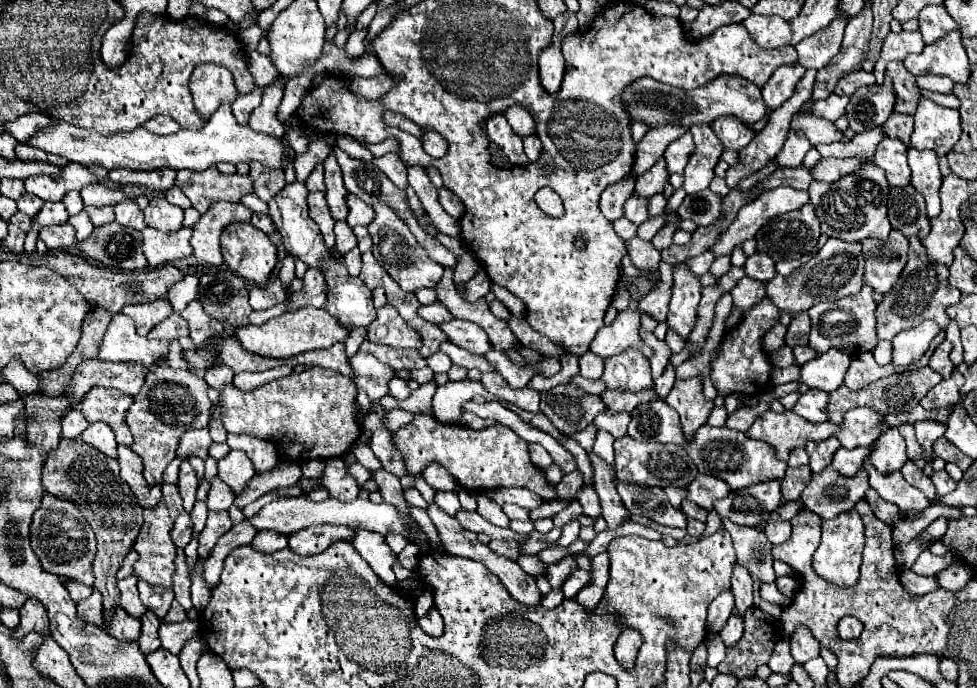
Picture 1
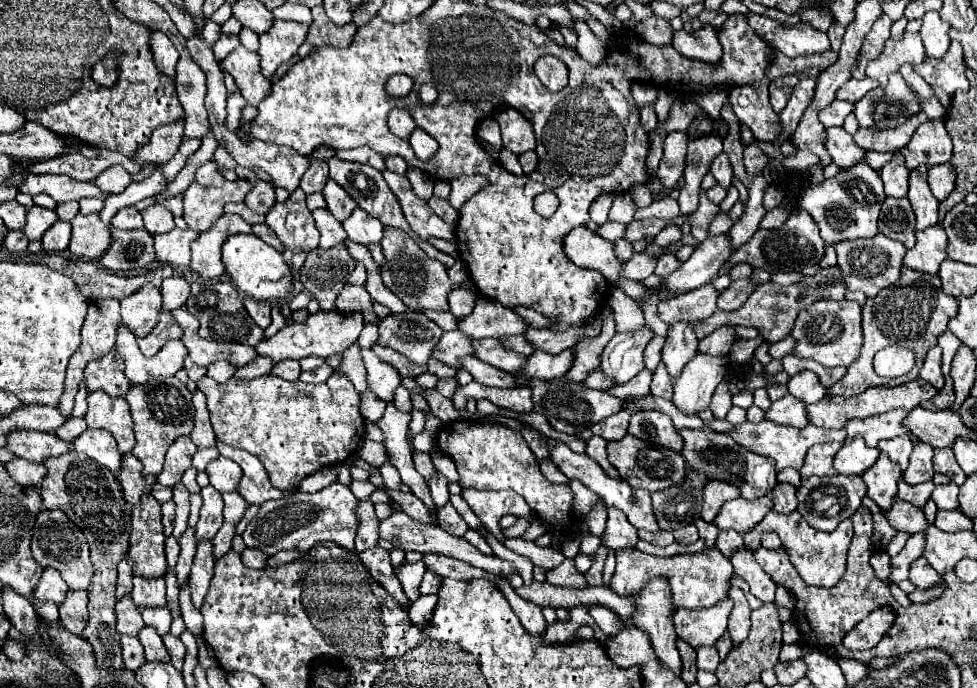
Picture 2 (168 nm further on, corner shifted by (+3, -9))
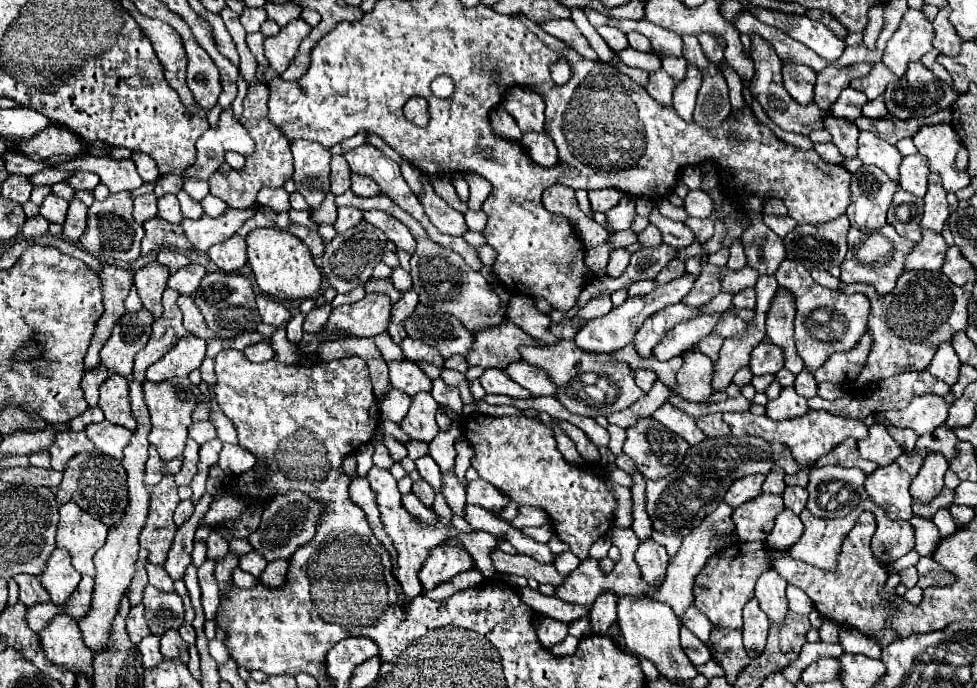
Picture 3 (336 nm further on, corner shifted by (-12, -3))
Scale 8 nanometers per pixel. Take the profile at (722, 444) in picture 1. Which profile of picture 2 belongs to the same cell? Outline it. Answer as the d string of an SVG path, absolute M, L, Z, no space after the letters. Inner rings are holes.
M681 429L679 433L685 443L681 449L685 463L695 471L705 473L705 477L709 479L729 481L737 485L739 495L743 499L759 499L777 485L777 471L773 469L773 461L769 461L769 457L745 449L743 445L737 445L731 435L715 433L711 429Z

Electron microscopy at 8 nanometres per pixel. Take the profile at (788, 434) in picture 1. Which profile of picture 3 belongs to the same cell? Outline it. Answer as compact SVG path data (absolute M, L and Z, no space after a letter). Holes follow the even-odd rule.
M810 409L806 415L796 417L796 419L788 419L788 421L772 421L770 417L762 415L756 417L750 411L742 411L742 413L724 413L722 415L724 423L728 423L732 435L756 435L768 441L780 441L784 445L790 447L794 459L800 465L814 465L816 459L824 457L828 451L832 451L832 447L838 447L844 439L854 437L854 439L864 439L868 435L868 427L858 421L858 419L848 419L848 417L838 417L832 415L828 411L814 411Z

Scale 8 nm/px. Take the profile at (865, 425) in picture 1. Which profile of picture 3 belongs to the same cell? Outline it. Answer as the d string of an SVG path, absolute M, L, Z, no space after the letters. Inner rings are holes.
M922 395L912 399L912 403L904 409L892 409L880 415L884 415L884 419L888 419L894 427L910 427L918 435L926 435L944 423L948 409L950 405L942 397Z

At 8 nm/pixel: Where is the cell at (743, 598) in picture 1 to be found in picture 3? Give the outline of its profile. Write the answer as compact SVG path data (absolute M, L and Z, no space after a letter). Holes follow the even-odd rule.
M750 599L750 603L744 607L744 627L742 627L742 633L744 633L744 647L746 647L746 651L748 651L748 655L752 659L764 651L768 629L770 629L768 617L760 609L758 601Z

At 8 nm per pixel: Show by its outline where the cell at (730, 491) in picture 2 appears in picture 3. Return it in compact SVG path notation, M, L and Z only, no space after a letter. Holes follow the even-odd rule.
M746 475L738 481L734 481L724 497L724 501L732 507L740 507L742 503L758 497L762 493L762 483L764 483L764 475Z

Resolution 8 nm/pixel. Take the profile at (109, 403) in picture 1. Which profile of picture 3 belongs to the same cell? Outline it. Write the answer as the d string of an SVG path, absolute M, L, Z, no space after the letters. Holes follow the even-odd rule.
M110 375L106 379L106 383L100 387L98 407L114 425L122 425L130 431L136 429L136 421L132 417L128 399L128 379L124 379L122 375Z

